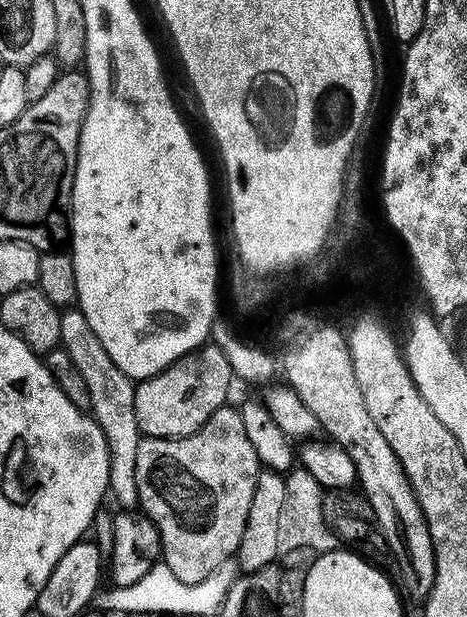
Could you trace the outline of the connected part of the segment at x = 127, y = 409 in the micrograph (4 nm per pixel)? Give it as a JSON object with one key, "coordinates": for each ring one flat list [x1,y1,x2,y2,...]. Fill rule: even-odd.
{"coordinates":[[66,310,60,318,60,347,76,362,76,370,84,378,88,385,88,398,90,399,90,412,94,421,100,426,104,438,108,442,108,454,110,455,110,486,109,495,122,510,130,510,138,503,138,491,136,490,136,446,140,439,138,423,136,422,136,402,134,398,135,381,108,358,108,350,100,338,96,338,96,330,84,314,77,310]]}

